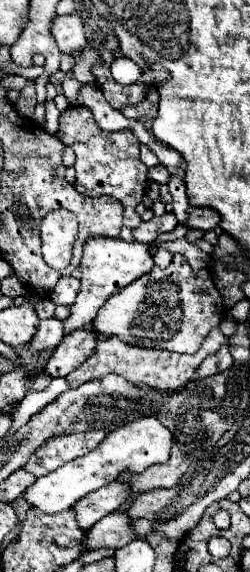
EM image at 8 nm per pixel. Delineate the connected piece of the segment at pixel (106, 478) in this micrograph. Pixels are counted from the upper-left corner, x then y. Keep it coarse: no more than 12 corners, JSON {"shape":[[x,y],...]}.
{"shape":[[142,415],[88,455],[24,491],[44,513],[66,511],[122,471],[166,463],[172,433]]}

